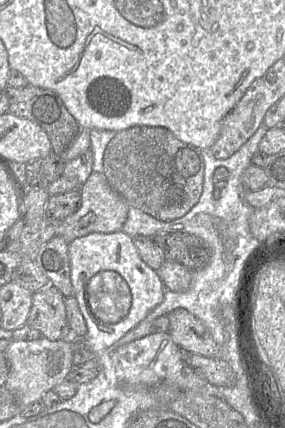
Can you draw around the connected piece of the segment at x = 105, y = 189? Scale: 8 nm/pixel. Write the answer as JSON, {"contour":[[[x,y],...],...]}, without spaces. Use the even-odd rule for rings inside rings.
{"contour":[[[92,172],[79,188],[81,205],[77,211],[61,221],[58,234],[68,243],[90,233],[113,233],[122,230],[127,219],[129,204],[108,183],[103,172]]]}

